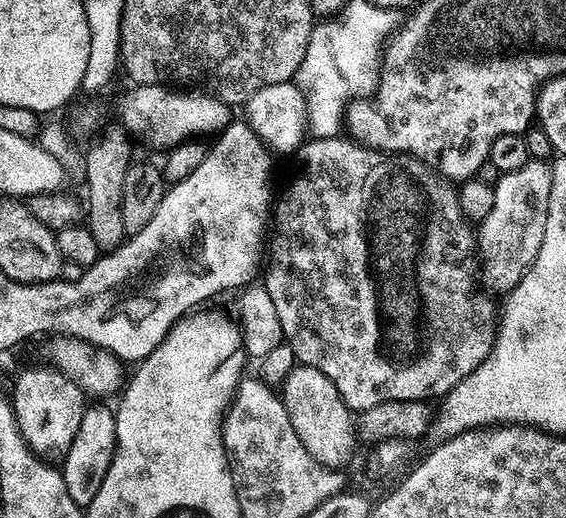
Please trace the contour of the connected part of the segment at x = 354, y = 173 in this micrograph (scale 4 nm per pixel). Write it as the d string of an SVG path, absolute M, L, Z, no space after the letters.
M352 137L310 138L297 150L296 159L297 168L293 171L293 180L286 185L285 192L278 199L276 196L271 207L267 266L263 271L263 286L267 293L271 293L275 313L279 313L284 342L289 343L298 364L319 369L323 377L331 377L331 385L339 389L339 397L347 404L350 412L360 413L387 401L440 400L451 389L455 389L459 381L466 379L493 351L499 322L492 301L483 292L477 291L479 246L474 224L467 221L460 212L458 188L414 155L377 151L373 147L366 147L364 143L358 143Z

